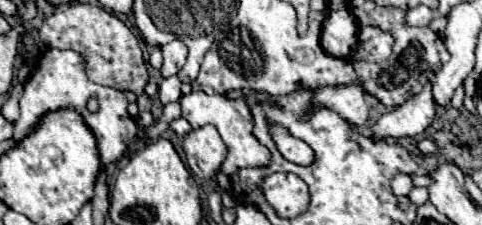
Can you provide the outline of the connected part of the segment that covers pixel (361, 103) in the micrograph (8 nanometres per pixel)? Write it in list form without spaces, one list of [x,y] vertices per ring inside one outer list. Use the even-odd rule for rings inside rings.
[[[347,84],[343,88],[335,88],[335,86],[317,88],[311,98],[311,106],[313,106],[311,112],[303,114],[305,120],[319,108],[329,108],[329,110],[337,112],[351,126],[363,126],[369,116],[365,92],[363,92],[363,88],[359,88],[355,84]]]

